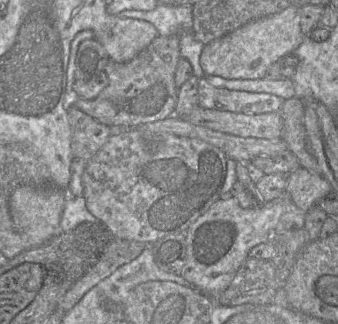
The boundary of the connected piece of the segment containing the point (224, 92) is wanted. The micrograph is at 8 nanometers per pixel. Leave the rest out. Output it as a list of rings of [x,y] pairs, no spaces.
[[[204,77],[199,80],[197,106],[204,109],[255,115],[279,112],[283,103],[280,97],[273,94],[216,88]]]

